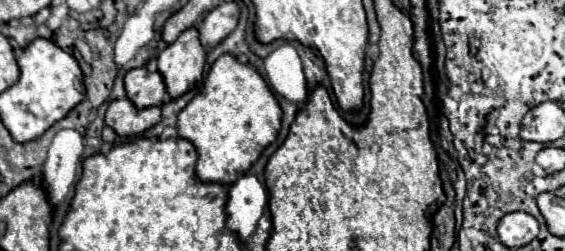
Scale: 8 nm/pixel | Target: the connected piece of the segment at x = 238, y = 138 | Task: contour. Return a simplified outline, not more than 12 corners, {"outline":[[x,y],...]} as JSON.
{"outline":[[230,53],[180,111],[202,183],[236,183],[280,131],[266,81]]}

